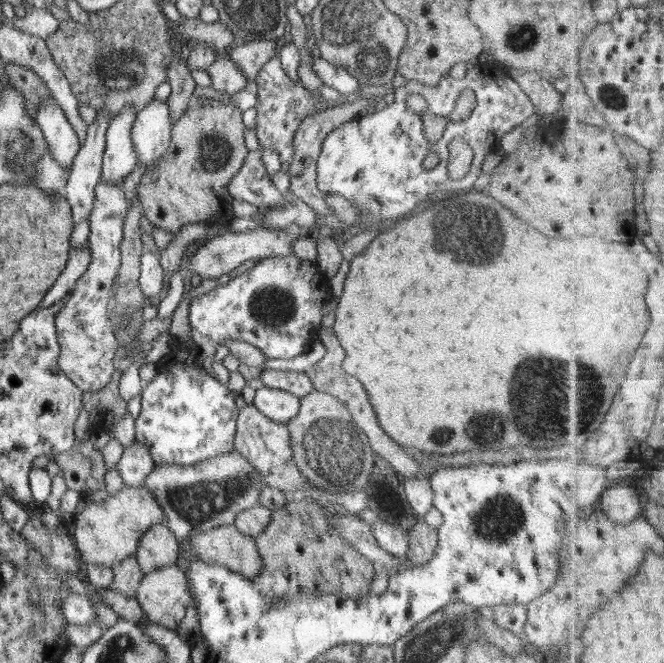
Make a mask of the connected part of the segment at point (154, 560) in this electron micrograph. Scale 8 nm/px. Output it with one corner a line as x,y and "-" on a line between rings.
164,522
150,527
142,535
134,555
145,575
156,569
174,565
177,561
178,549
175,534

